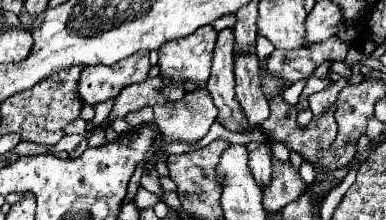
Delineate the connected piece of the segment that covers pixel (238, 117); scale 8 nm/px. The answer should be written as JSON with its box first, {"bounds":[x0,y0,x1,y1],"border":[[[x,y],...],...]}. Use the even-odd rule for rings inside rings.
{"bounds":[208,28,252,132],"border":[[[226,28],[218,32],[218,42],[214,48],[214,62],[208,80],[208,92],[218,108],[218,122],[230,132],[252,132],[236,96],[234,96],[234,72],[232,72],[232,50],[234,50],[234,30]]]}

